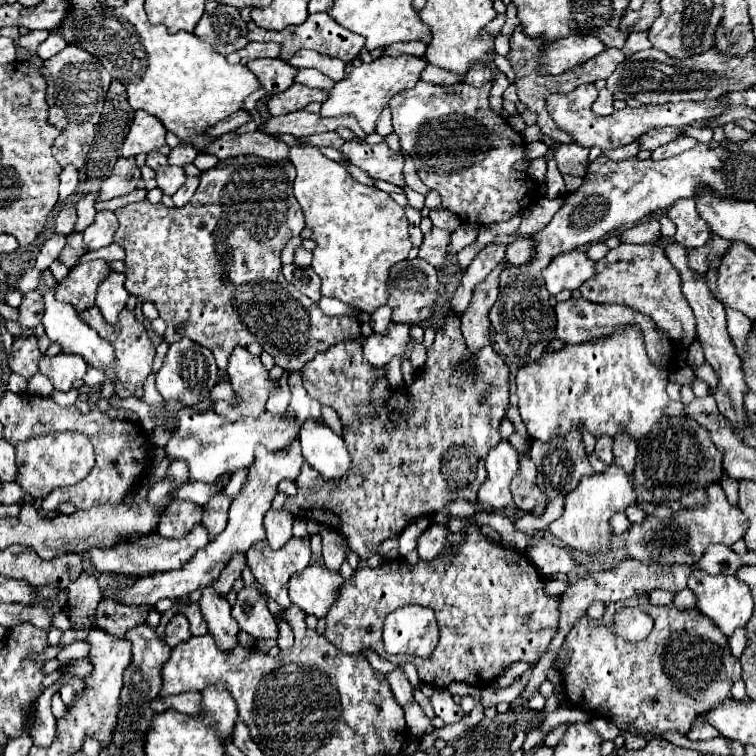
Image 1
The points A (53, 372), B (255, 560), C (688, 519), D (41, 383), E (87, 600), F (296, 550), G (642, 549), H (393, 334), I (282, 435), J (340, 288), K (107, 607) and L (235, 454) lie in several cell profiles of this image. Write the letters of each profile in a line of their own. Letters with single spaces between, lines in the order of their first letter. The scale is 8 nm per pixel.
A
B F
C G
D
E
H
I L
J
K

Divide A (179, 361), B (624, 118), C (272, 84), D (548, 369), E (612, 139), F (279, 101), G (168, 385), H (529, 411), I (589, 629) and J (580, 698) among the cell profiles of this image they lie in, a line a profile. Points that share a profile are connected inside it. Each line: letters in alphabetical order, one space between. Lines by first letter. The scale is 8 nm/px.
A G
B E
C
D H
F
I J

